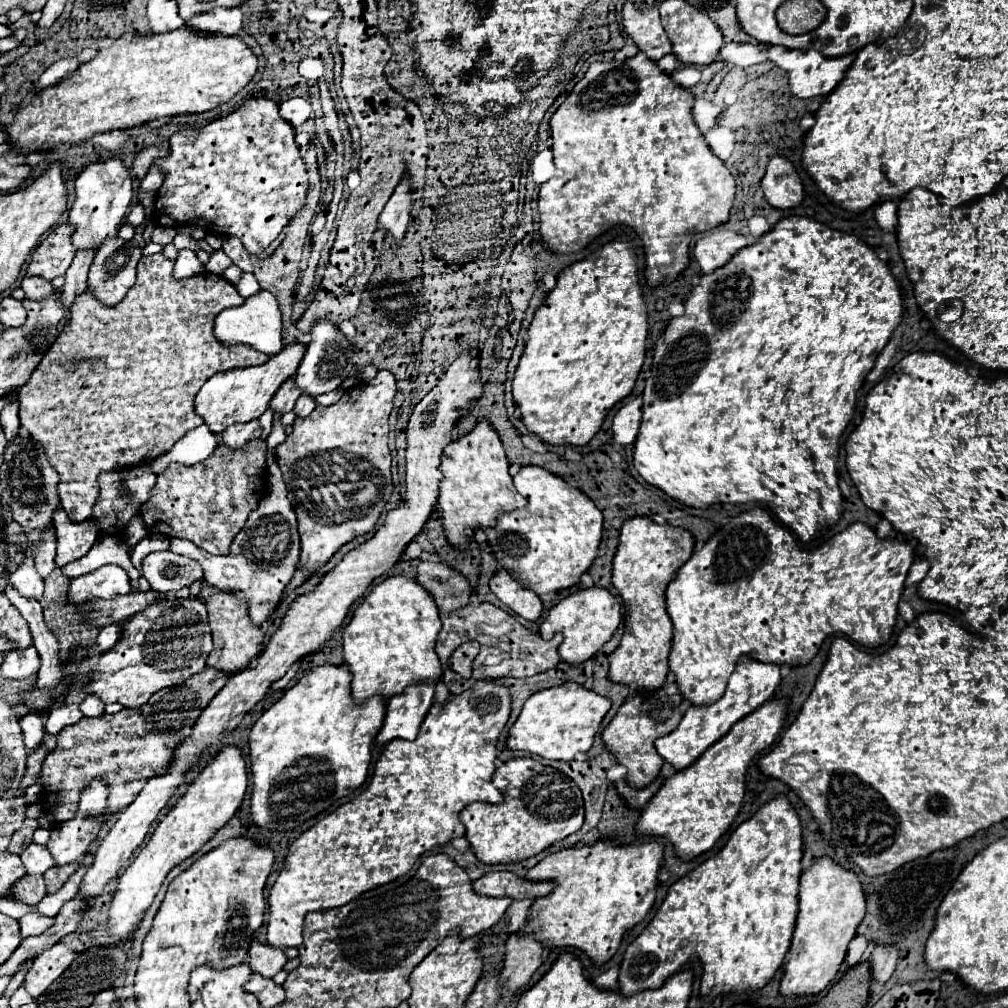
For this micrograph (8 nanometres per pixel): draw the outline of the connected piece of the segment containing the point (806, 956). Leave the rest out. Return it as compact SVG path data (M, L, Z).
M832 858L812 862L810 870L800 878L800 910L792 934L790 956L780 980L780 994L784 998L820 994L834 980L848 952L848 944L864 918L864 906L866 898L854 872L844 870Z

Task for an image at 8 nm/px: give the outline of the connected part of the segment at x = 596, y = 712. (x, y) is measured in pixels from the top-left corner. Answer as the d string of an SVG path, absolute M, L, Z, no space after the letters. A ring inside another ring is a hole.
M566 682L532 694L508 732L506 746L510 750L526 750L548 760L572 760L580 752L592 748L602 718L610 710L610 700L586 690L576 682Z

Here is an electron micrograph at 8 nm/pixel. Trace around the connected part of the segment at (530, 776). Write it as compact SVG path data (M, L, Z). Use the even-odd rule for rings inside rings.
M514 758L496 768L492 782L502 792L502 804L470 804L460 812L466 838L484 864L522 862L580 830L584 802L580 788L566 774L532 758Z

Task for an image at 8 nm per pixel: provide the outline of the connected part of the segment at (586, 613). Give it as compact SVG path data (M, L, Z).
M586 588L586 590L580 590L568 598L564 598L562 602L558 602L548 618L542 622L540 626L540 636L544 640L552 640L556 632L562 632L564 636L564 642L562 646L558 648L558 654L562 658L562 662L570 664L570 666L578 666L590 658L594 658L600 648L614 636L614 632L618 630L618 624L620 624L620 604L616 602L616 598L604 590L604 588Z

